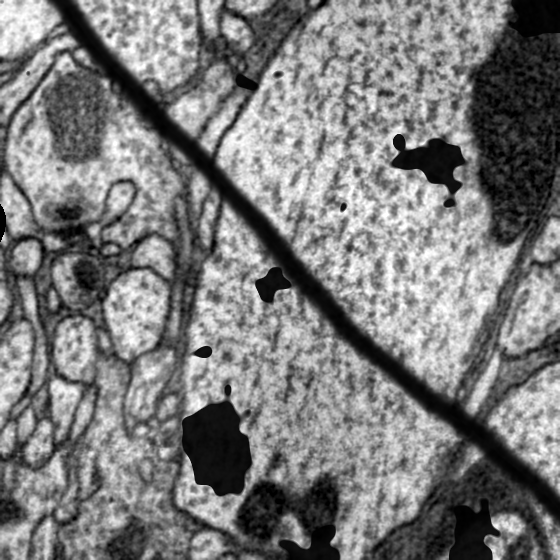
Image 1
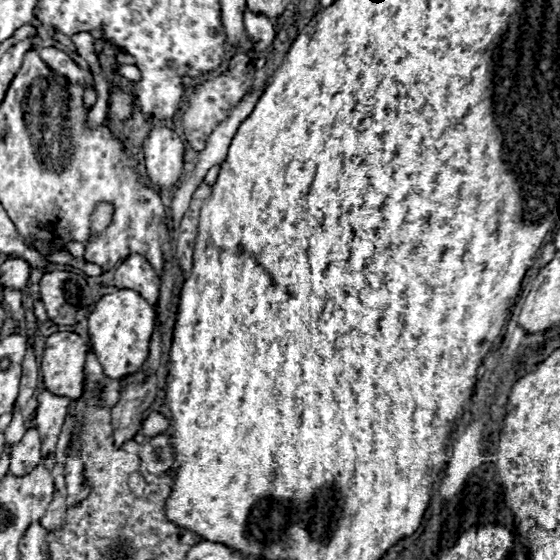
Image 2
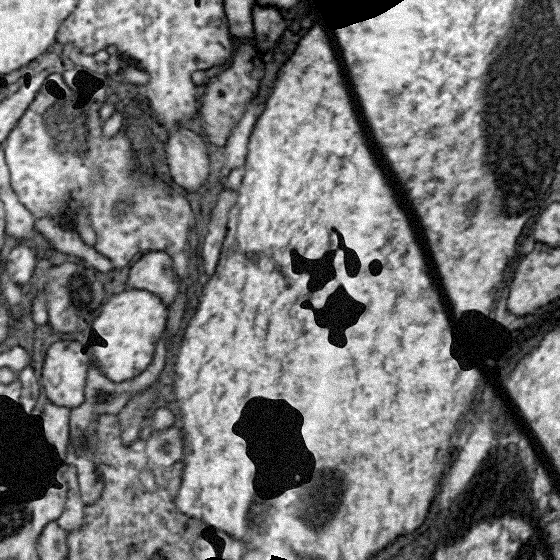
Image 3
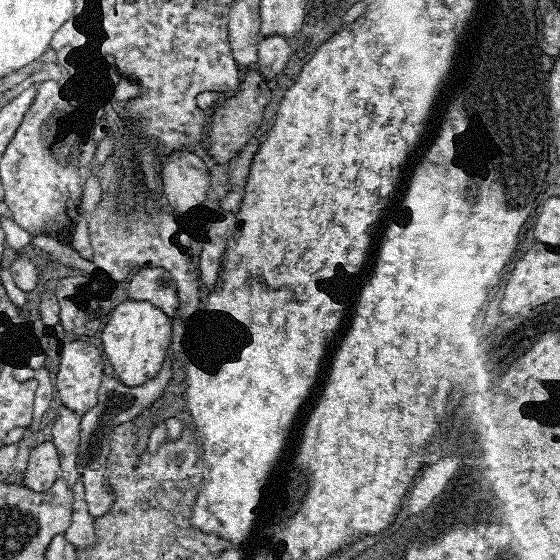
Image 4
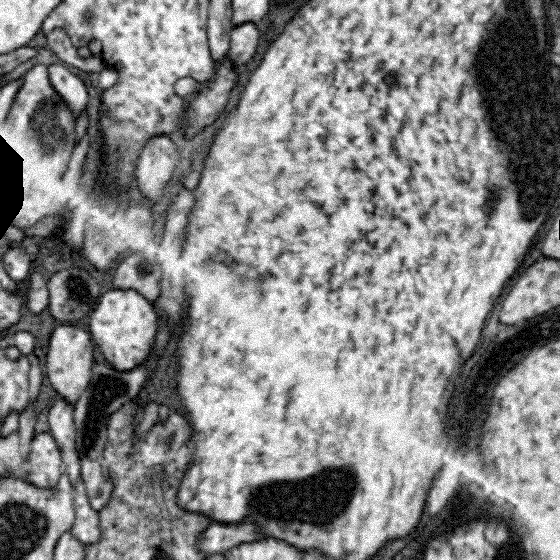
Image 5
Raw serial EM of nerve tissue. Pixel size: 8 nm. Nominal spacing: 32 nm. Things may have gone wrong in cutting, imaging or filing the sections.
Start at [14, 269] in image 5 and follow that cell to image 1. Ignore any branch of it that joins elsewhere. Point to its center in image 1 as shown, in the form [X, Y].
[27, 256]

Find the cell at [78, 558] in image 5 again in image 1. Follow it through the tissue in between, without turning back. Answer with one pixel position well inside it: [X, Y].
[44, 559]

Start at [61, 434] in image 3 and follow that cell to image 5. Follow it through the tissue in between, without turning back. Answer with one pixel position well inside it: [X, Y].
[62, 423]

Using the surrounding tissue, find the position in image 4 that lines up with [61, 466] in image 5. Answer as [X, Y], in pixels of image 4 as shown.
[58, 473]

